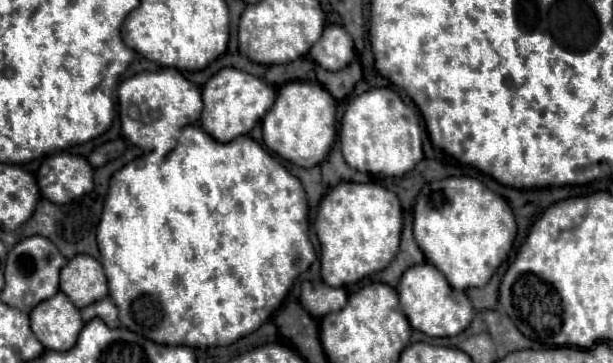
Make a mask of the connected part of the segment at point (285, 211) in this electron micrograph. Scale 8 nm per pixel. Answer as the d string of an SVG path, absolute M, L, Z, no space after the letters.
M188 125L184 127L184 131L180 133L180 139L178 139L178 145L174 147L174 151L170 151L166 157L158 157L156 153L146 153L142 157L136 157L134 161L130 161L128 165L124 165L120 171L116 171L110 179L110 189L108 189L108 195L106 195L106 203L104 203L104 209L102 209L102 217L100 217L100 223L98 223L98 229L96 229L96 239L98 239L98 249L100 249L100 263L104 267L104 273L106 273L106 279L108 279L108 295L112 297L112 301L116 303L116 307L120 307L120 323L124 327L128 327L130 331L136 331L138 335L144 335L148 339L152 339L154 343L160 343L160 345L188 345L188 347L228 347L232 343L236 343L238 339L250 335L252 331L256 331L264 321L270 320L274 317L275 313L284 304L288 295L288 289L291 289L294 279L304 273L312 261L316 259L316 253L314 253L314 247L310 243L308 237L308 203L306 201L306 191L302 187L302 183L292 175L288 173L266 149L262 149L260 143L256 143L254 139L242 135L242 137L236 137L232 143L218 143L216 139L212 139L204 129L196 127L196 125Z

